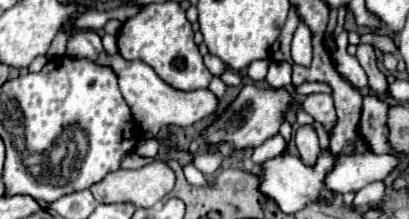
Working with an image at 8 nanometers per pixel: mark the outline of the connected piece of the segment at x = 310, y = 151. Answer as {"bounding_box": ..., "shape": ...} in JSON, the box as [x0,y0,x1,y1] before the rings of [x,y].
{"bounding_box":[295,127,321,167],"shape":[[[299,127],[297,135],[295,135],[295,145],[299,149],[299,155],[303,159],[305,165],[313,167],[321,155],[321,149],[319,149],[319,141],[317,141],[317,133],[313,127]]]}

